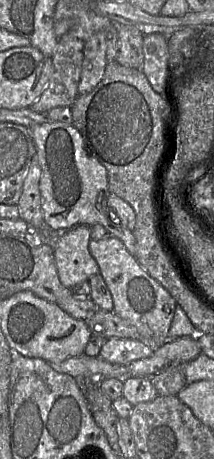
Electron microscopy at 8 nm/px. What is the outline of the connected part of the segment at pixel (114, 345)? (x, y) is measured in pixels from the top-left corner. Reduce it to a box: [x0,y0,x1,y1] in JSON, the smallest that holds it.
[99,338,155,365]

